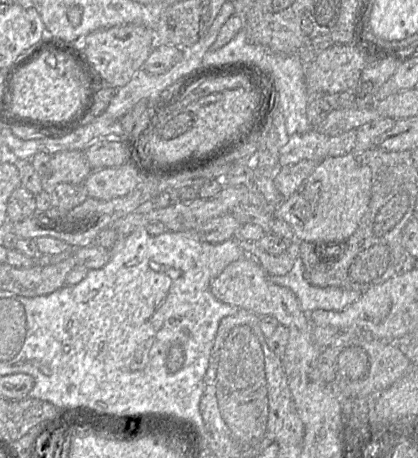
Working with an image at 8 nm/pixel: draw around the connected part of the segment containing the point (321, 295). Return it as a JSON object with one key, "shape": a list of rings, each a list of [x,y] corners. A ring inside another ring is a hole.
{"shape":[[[299,255],[287,274],[282,276],[268,274],[268,279],[274,284],[292,290],[301,309],[307,314],[316,309],[342,311],[362,295],[362,291],[336,286],[318,287],[310,284],[304,276],[304,265]]]}

